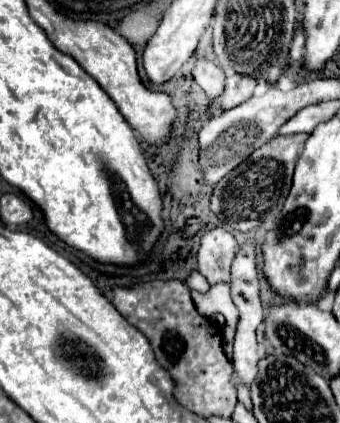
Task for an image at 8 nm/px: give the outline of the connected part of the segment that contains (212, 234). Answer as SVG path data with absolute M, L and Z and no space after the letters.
M222 227L206 231L198 251L198 271L208 279L210 285L228 283L230 285L230 267L232 257L236 257L238 241L232 233Z

